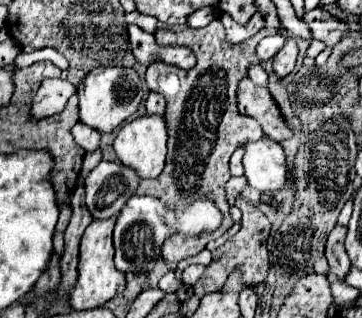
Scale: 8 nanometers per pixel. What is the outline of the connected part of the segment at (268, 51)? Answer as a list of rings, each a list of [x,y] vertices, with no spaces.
[[[272,34],[258,44],[256,54],[258,54],[260,60],[270,60],[282,46],[284,46],[284,36],[282,34]]]

